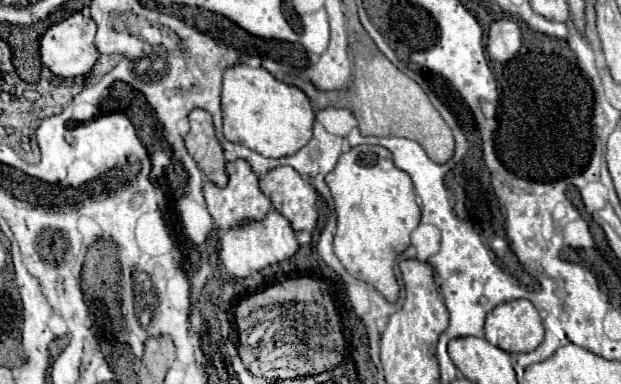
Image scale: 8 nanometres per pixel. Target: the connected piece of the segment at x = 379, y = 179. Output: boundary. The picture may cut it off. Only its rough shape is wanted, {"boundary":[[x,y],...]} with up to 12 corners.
{"boundary":[[357,145],[325,177],[343,267],[391,303],[419,225],[409,175]]}

